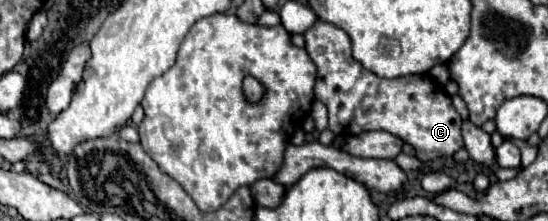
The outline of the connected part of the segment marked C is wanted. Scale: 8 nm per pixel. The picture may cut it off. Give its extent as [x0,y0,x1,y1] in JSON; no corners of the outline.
[305,20,463,162]

